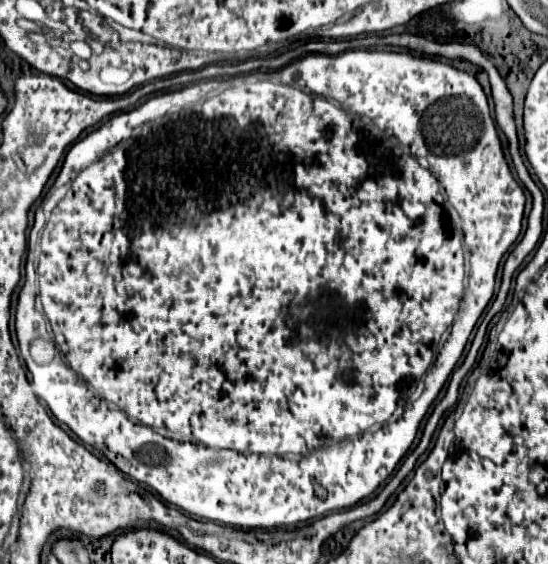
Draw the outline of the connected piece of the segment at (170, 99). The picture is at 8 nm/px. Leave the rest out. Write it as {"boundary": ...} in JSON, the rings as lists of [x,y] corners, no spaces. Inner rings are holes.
{"boundary":[[[349,49],[349,50],[347,50],[347,51],[342,51],[342,53],[338,53],[338,54],[336,54],[336,53],[334,53],[334,55],[328,55],[328,53],[310,53],[310,55],[304,55],[304,57],[302,57],[302,59],[298,59],[298,61],[294,61],[294,63],[290,63],[290,65],[286,65],[286,67],[284,67],[284,69],[278,69],[278,70],[272,70],[272,71],[268,71],[268,72],[267,72],[267,71],[266,71],[266,72],[265,72],[265,71],[261,71],[261,70],[259,70],[259,71],[255,71],[255,72],[251,72],[251,73],[248,73],[248,74],[244,74],[244,75],[240,75],[240,76],[235,76],[235,77],[232,77],[232,78],[229,78],[229,79],[228,79],[228,80],[222,80],[222,81],[221,81],[221,80],[217,80],[217,79],[212,79],[212,80],[206,80],[206,81],[200,81],[200,82],[197,82],[197,83],[195,83],[195,84],[190,84],[190,85],[188,85],[188,86],[185,86],[185,87],[183,87],[183,88],[182,88],[182,89],[180,89],[180,90],[177,90],[177,91],[172,91],[172,92],[165,92],[165,93],[164,93],[164,95],[157,95],[157,96],[154,96],[154,97],[151,97],[151,98],[150,98],[150,99],[148,99],[148,100],[147,100],[147,101],[146,101],[146,102],[145,102],[145,103],[143,103],[143,104],[142,104],[142,105],[140,105],[140,106],[138,106],[138,107],[136,107],[136,108],[135,108],[135,109],[132,109],[132,111],[126,111],[126,113],[118,113],[118,114],[116,114],[116,115],[114,115],[114,116],[113,116],[113,117],[112,117],[112,118],[110,118],[110,121],[107,121],[107,122],[105,122],[105,123],[104,123],[104,124],[102,124],[102,125],[101,125],[101,126],[100,126],[100,127],[99,127],[99,128],[98,128],[98,129],[96,129],[96,130],[95,130],[95,131],[92,131],[92,133],[94,133],[94,137],[90,137],[90,135],[86,135],[86,137],[84,137],[84,139],[80,139],[80,141],[76,141],[76,149],[74,149],[74,147],[72,147],[72,149],[70,149],[70,151],[68,151],[68,155],[66,155],[66,159],[64,159],[64,165],[62,165],[62,171],[60,171],[60,173],[59,173],[59,175],[58,175],[58,177],[57,177],[57,178],[56,178],[56,180],[55,180],[55,182],[54,182],[54,184],[53,184],[53,186],[52,186],[52,187],[51,187],[51,188],[50,188],[50,190],[49,190],[49,191],[56,191],[56,193],[47,193],[47,194],[46,194],[46,196],[45,196],[45,198],[44,198],[44,199],[43,199],[43,201],[42,201],[42,203],[41,203],[41,205],[40,205],[40,207],[39,207],[39,208],[38,208],[38,209],[37,209],[37,211],[36,211],[36,213],[35,213],[35,220],[34,220],[34,224],[33,224],[33,226],[32,226],[32,228],[31,228],[31,230],[30,230],[30,233],[29,233],[29,237],[28,237],[28,246],[27,246],[27,263],[26,263],[26,276],[25,276],[25,284],[24,284],[24,287],[22,287],[22,291],[20,291],[20,297],[18,297],[18,309],[16,309],[16,335],[18,335],[18,343],[20,343],[20,355],[22,355],[22,359],[24,359],[24,361],[26,361],[26,367],[28,367],[28,371],[30,371],[30,373],[32,373],[32,383],[34,383],[34,387],[36,387],[36,395],[38,395],[38,397],[42,397],[42,399],[44,399],[44,401],[46,401],[46,405],[48,405],[48,407],[50,407],[50,411],[52,411],[52,413],[54,413],[54,417],[56,417],[56,419],[58,419],[58,421],[62,421],[62,423],[66,423],[66,425],[68,425],[68,427],[70,427],[70,429],[72,429],[72,431],[74,431],[74,433],[76,433],[76,435],[78,435],[78,437],[80,437],[80,439],[82,439],[82,441],[84,441],[84,444],[85,444],[85,445],[91,445],[91,446],[92,446],[92,447],[94,447],[94,449],[98,449],[98,451],[102,451],[102,453],[104,453],[104,455],[106,455],[106,457],[108,457],[108,459],[110,459],[110,461],[112,461],[112,463],[114,463],[114,465],[116,465],[116,467],[118,467],[118,469],[120,469],[120,471],[122,471],[122,473],[126,473],[126,475],[128,475],[128,477],[132,477],[132,479],[134,479],[134,481],[138,481],[138,483],[146,483],[146,485],[150,485],[150,487],[152,487],[152,489],[154,489],[154,491],[158,491],[158,495],[160,495],[160,497],[162,497],[162,499],[164,499],[164,501],[168,501],[168,503],[172,503],[172,505],[176,505],[176,507],[180,507],[180,509],[182,509],[182,511],[186,511],[186,513],[190,513],[190,515],[198,515],[198,517],[204,517],[204,519],[208,519],[208,521],[216,521],[216,523],[224,523],[224,525],[232,525],[232,527],[240,527],[240,529],[254,529],[254,527],[260,527],[260,529],[274,529],[274,527],[286,527],[286,525],[296,525],[296,523],[302,523],[302,521],[312,521],[312,519],[316,519],[316,517],[324,517],[324,513],[328,513],[328,511],[336,511],[336,509],[346,509],[346,507],[352,507],[352,505],[356,505],[356,503],[358,503],[358,501],[362,501],[362,499],[364,499],[364,497],[368,497],[368,495],[372,495],[372,496],[371,496],[371,498],[373,498],[373,497],[375,497],[375,496],[376,496],[376,495],[377,495],[377,494],[378,494],[378,493],[379,493],[379,492],[380,492],[380,491],[381,491],[381,490],[382,490],[382,489],[383,489],[383,488],[384,488],[384,486],[385,486],[385,485],[386,485],[386,484],[387,484],[387,482],[384,482],[384,481],[386,481],[386,479],[388,479],[388,477],[390,477],[390,476],[391,476],[391,475],[392,475],[392,474],[393,474],[393,472],[394,472],[394,470],[395,470],[395,468],[396,468],[396,466],[397,466],[397,465],[398,465],[398,463],[399,463],[399,462],[400,462],[400,461],[401,461],[401,460],[402,460],[402,457],[404,457],[404,455],[406,455],[406,453],[407,453],[407,452],[408,452],[408,451],[409,451],[409,452],[412,452],[412,451],[413,451],[413,450],[414,450],[414,449],[415,449],[415,448],[416,448],[416,445],[418,445],[418,443],[419,443],[419,442],[420,442],[420,439],[421,439],[421,437],[422,437],[422,431],[423,431],[423,430],[424,430],[424,426],[425,426],[425,424],[426,424],[426,421],[427,421],[427,419],[428,419],[428,417],[429,417],[429,416],[430,416],[430,415],[431,415],[431,413],[432,413],[432,411],[433,411],[433,409],[434,409],[434,407],[435,407],[435,406],[436,406],[436,405],[437,405],[437,404],[438,404],[438,403],[439,403],[439,402],[440,402],[440,401],[441,401],[441,400],[442,400],[442,399],[443,399],[443,397],[444,397],[444,396],[445,396],[445,394],[446,394],[446,391],[447,391],[447,387],[448,387],[448,384],[445,384],[445,385],[444,385],[444,383],[446,383],[446,379],[448,379],[448,375],[450,375],[450,373],[452,373],[452,369],[454,369],[454,365],[456,365],[456,364],[457,364],[457,363],[458,363],[458,359],[460,359],[460,360],[459,360],[459,363],[462,363],[462,361],[463,361],[463,360],[464,360],[464,358],[465,358],[465,356],[466,356],[466,355],[467,355],[467,353],[468,353],[468,351],[469,351],[469,349],[470,349],[470,347],[471,347],[471,344],[472,344],[472,341],[473,341],[473,339],[474,339],[474,337],[475,337],[475,334],[476,334],[476,332],[477,332],[477,329],[478,329],[478,327],[479,327],[479,325],[480,325],[480,324],[481,324],[481,322],[482,322],[482,320],[483,320],[483,318],[484,318],[484,316],[485,316],[485,314],[486,314],[486,312],[487,312],[487,311],[488,311],[488,309],[489,309],[489,308],[490,308],[490,306],[491,306],[491,304],[492,304],[492,302],[493,302],[493,300],[494,300],[494,298],[495,298],[495,297],[496,297],[496,295],[497,295],[497,292],[498,292],[498,290],[499,290],[499,288],[500,288],[500,285],[501,285],[501,281],[502,281],[502,275],[503,275],[503,269],[504,269],[504,263],[505,263],[505,262],[506,262],[506,259],[507,259],[507,257],[508,257],[508,255],[509,255],[509,253],[510,253],[510,251],[511,251],[511,250],[512,250],[512,249],[514,249],[514,248],[515,248],[515,246],[516,246],[516,244],[517,244],[517,243],[519,243],[519,242],[520,242],[520,241],[521,241],[521,240],[522,240],[522,237],[523,237],[523,236],[524,236],[524,233],[525,233],[525,231],[526,231],[526,229],[527,229],[527,225],[528,225],[528,217],[529,217],[529,214],[530,214],[530,211],[531,211],[531,209],[532,209],[532,196],[531,196],[531,194],[530,194],[530,193],[529,193],[529,192],[528,192],[528,191],[527,191],[527,190],[526,190],[526,189],[525,189],[525,197],[524,197],[524,191],[522,191],[522,189],[520,189],[520,185],[518,185],[518,183],[516,183],[516,181],[514,181],[514,178],[516,178],[516,179],[517,179],[517,180],[518,180],[518,176],[517,176],[517,173],[516,173],[516,170],[515,170],[515,167],[514,167],[514,164],[513,164],[513,161],[512,161],[512,159],[511,159],[511,156],[510,156],[510,153],[509,153],[509,150],[508,150],[508,141],[507,141],[507,138],[506,138],[506,136],[505,136],[505,135],[504,135],[504,133],[503,133],[503,132],[502,132],[502,131],[501,131],[501,130],[498,130],[498,133],[496,133],[496,125],[494,125],[494,121],[492,121],[492,117],[490,117],[490,112],[491,112],[491,114],[492,114],[492,115],[494,115],[494,103],[493,103],[493,99],[492,99],[492,94],[491,94],[491,87],[490,87],[490,95],[484,95],[484,92],[485,92],[485,94],[486,94],[486,91],[482,91],[482,87],[480,87],[480,83],[478,83],[478,81],[476,81],[476,79],[474,79],[474,77],[472,77],[472,75],[468,75],[468,73],[464,73],[464,71],[458,71],[458,69],[454,69],[454,67],[450,67],[450,65],[446,65],[446,63],[442,63],[442,61],[434,61],[434,59],[426,59],[426,57],[412,57],[412,55],[410,55],[410,53],[388,53],[388,51],[386,51],[386,50],[367,50],[367,49]],[[198,83],[206,83],[206,85],[204,85],[204,99],[206,99],[206,101],[202,101],[202,103],[200,103],[200,99],[198,99],[198,101],[192,101],[192,99],[190,99],[190,97],[188,97],[188,87],[192,87],[192,85],[198,85]],[[106,145],[108,145],[108,149],[110,149],[110,153],[106,153],[106,157],[104,157],[104,147],[106,147]],[[416,157],[426,157],[426,161],[425,161],[425,169],[424,169],[424,167],[420,167],[420,165],[418,165],[418,161],[416,161]],[[156,429],[164,429],[164,431],[170,431],[170,433],[176,433],[176,435],[174,435],[174,437],[180,437],[180,439],[170,439],[170,437],[164,437],[164,435],[160,435],[160,433],[156,433]],[[226,449],[232,449],[232,451],[237,451],[237,455],[224,455],[224,454],[225,454],[225,451],[226,451]]]}

